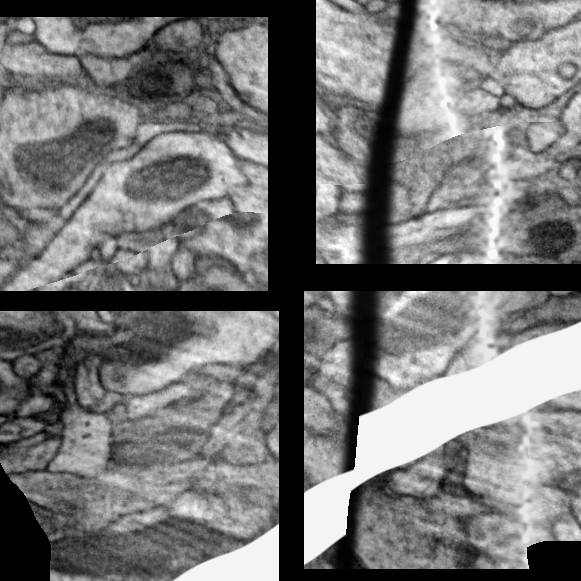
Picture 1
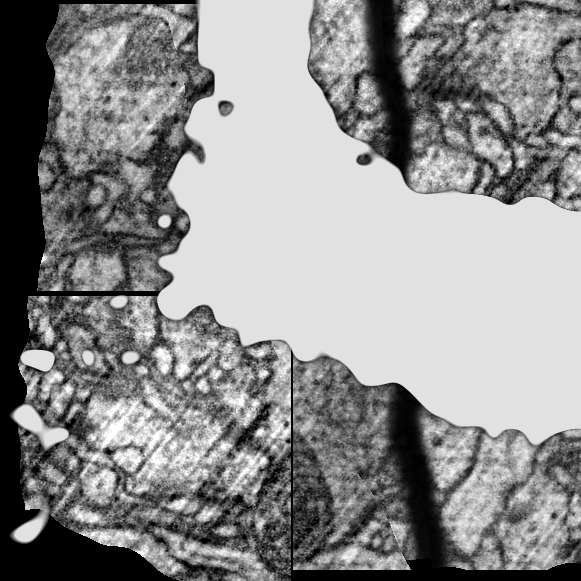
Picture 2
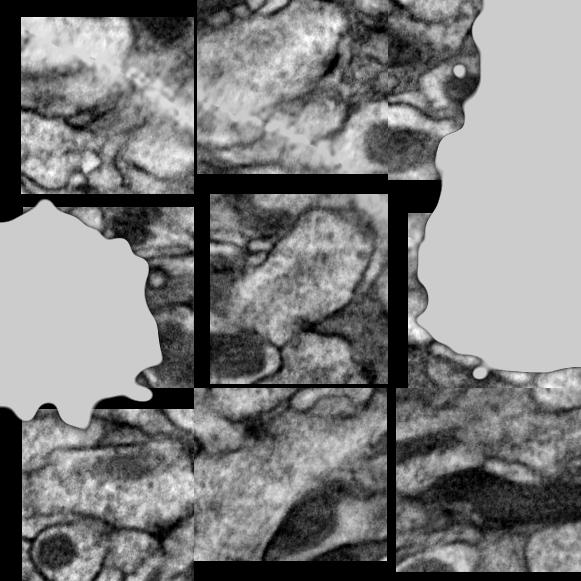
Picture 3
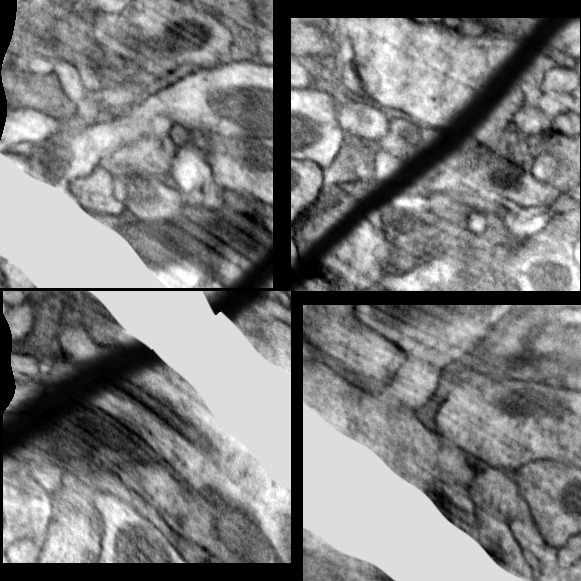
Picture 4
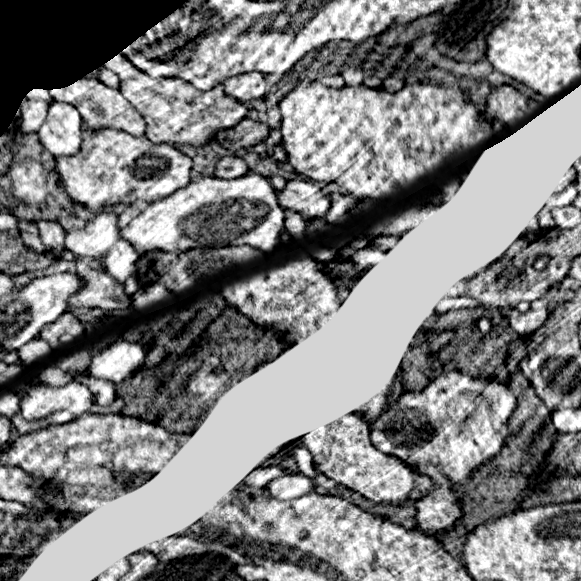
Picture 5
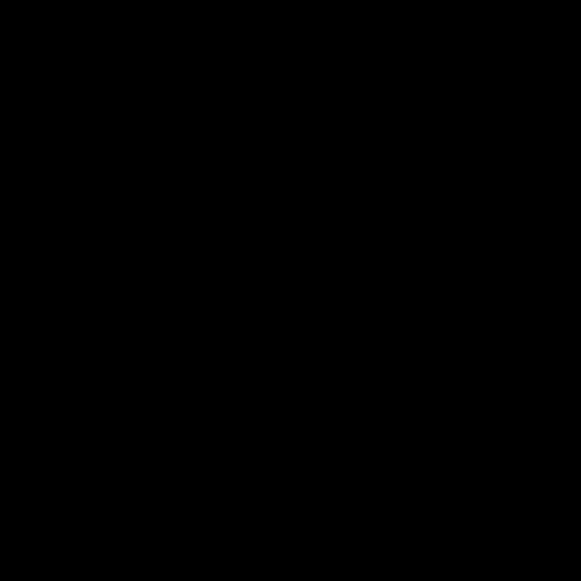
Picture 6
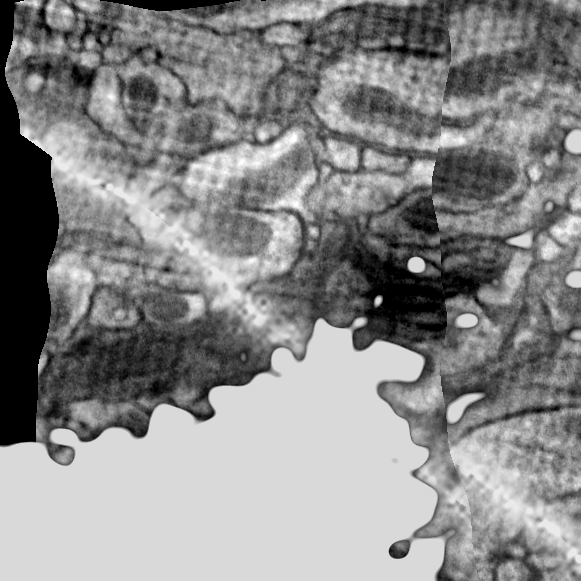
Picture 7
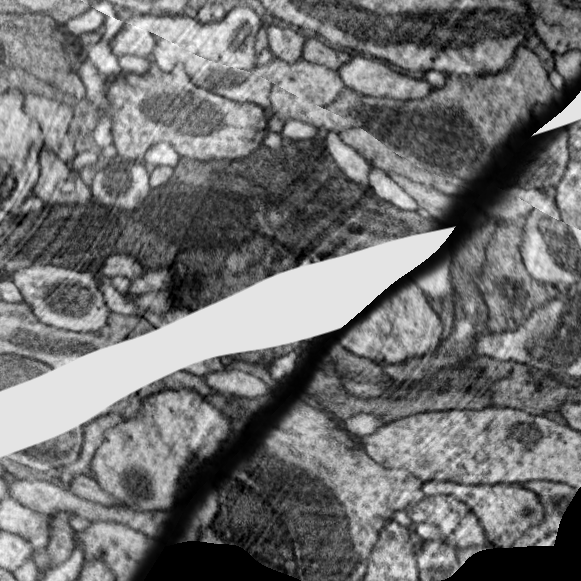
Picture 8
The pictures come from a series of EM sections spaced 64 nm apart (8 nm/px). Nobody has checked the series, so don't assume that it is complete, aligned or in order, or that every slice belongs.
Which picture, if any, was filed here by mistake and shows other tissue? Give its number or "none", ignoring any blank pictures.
2

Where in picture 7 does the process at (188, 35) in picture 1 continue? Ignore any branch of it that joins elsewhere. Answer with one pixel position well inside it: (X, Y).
(285, 33)

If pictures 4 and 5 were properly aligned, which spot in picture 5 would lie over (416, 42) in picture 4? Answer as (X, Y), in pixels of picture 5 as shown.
(338, 110)

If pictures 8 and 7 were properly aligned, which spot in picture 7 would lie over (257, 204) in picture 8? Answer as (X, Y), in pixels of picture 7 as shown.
(303, 320)

